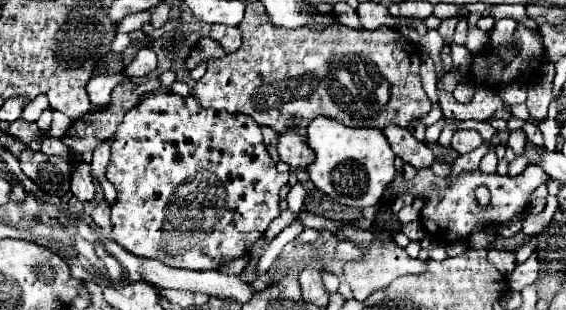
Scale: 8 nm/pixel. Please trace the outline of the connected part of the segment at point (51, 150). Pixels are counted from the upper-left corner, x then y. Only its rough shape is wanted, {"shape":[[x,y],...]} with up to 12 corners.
{"shape":[[44,138],[40,150],[49,156],[66,156],[60,138]]}

